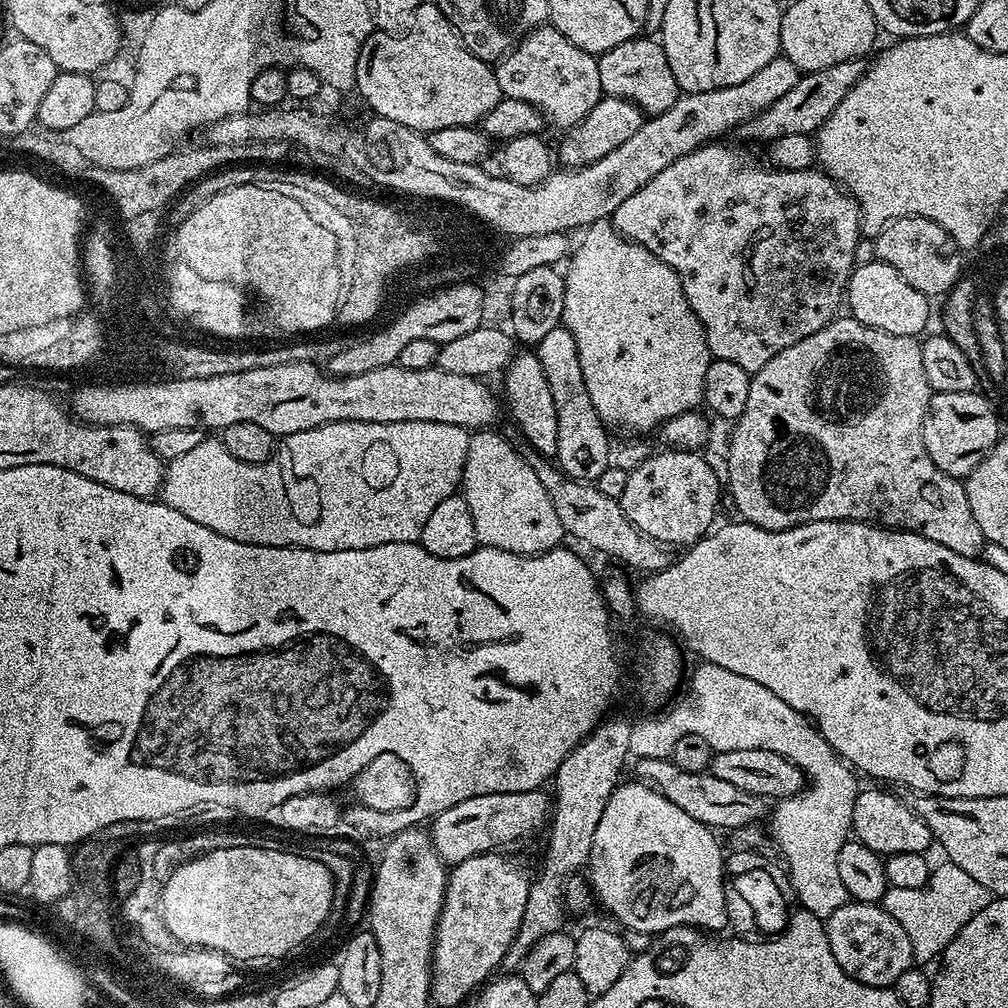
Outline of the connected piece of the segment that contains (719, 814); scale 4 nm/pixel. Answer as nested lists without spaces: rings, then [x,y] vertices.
[[[642,758],[636,760],[635,779],[648,784],[658,790],[674,806],[678,806],[685,814],[690,814],[707,828],[721,830],[720,828],[744,828],[755,820],[760,820],[769,815],[770,804],[767,799],[758,794],[746,794],[746,790],[738,790],[730,782],[722,782],[722,778],[714,778],[711,771],[687,772],[675,764],[672,759],[659,760],[658,758]]]

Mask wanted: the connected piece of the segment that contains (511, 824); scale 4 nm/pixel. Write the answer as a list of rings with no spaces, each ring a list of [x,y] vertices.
[[[535,788],[525,792],[495,792],[482,794],[474,798],[466,798],[466,802],[458,802],[458,806],[450,806],[450,810],[442,810],[430,821],[432,845],[445,865],[466,862],[466,858],[484,856],[488,852],[503,849],[503,844],[512,844],[523,836],[532,836],[540,827],[549,823],[553,814],[553,797],[547,791]]]

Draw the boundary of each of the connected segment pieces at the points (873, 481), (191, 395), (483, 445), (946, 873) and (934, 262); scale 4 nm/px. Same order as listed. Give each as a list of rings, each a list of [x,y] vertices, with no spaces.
[[[837,318],[831,320],[822,330],[810,334],[810,338],[802,338],[802,342],[786,346],[786,350],[774,354],[774,358],[770,358],[770,362],[766,362],[762,370],[751,373],[752,381],[750,394],[746,398],[746,410],[742,410],[740,417],[731,425],[732,441],[728,444],[726,488],[727,491],[728,488],[732,491],[732,500],[740,511],[739,519],[771,532],[797,528],[799,524],[819,520],[857,520],[863,524],[913,532],[922,538],[930,538],[930,542],[938,542],[938,546],[946,546],[946,550],[954,550],[954,554],[979,557],[983,553],[986,541],[978,522],[974,522],[974,514],[970,514],[970,502],[966,498],[963,483],[957,477],[948,476],[942,470],[938,470],[930,454],[926,454],[922,426],[933,390],[926,382],[926,370],[922,370],[920,346],[921,341],[915,336],[886,334],[851,318]]]
[[[311,359],[292,364],[266,366],[244,370],[236,374],[221,374],[210,378],[186,378],[185,380],[149,380],[127,382],[128,384],[84,384],[72,396],[72,408],[76,419],[85,424],[98,426],[122,426],[138,428],[145,434],[182,427],[222,430],[234,426],[234,422],[254,422],[262,426],[274,438],[298,434],[302,430],[333,424],[336,420],[357,420],[371,424],[393,424],[394,422],[446,422],[450,426],[462,426],[469,430],[484,430],[502,412],[502,404],[487,388],[483,379],[462,374],[450,374],[439,366],[424,369],[406,369],[395,363],[378,370],[366,370],[366,374],[353,376],[329,376],[323,367]]]
[[[488,434],[469,435],[462,481],[462,495],[469,504],[470,514],[473,515],[477,541],[486,548],[497,548],[523,556],[549,552],[566,536],[562,522],[558,522],[558,514],[552,508],[550,494],[541,489],[538,474],[530,470],[530,466],[519,451],[515,452],[500,436],[484,435]]]
[[[942,862],[937,868],[935,865],[930,876],[930,882],[924,885],[923,888],[888,887],[884,892],[882,906],[892,915],[894,922],[898,922],[898,926],[902,926],[902,930],[906,930],[906,938],[910,938],[913,961],[924,962],[920,960],[932,960],[936,955],[937,959],[943,954],[946,946],[950,946],[952,939],[960,933],[962,926],[966,926],[966,922],[970,922],[970,918],[974,918],[974,914],[978,914],[978,910],[982,910],[988,905],[984,900],[986,893],[988,893],[986,886],[982,886],[981,883],[970,878],[961,867],[949,862]]]
[[[903,216],[894,222],[890,222],[881,232],[874,237],[876,244],[875,259],[886,262],[886,266],[894,266],[914,290],[929,298],[943,297],[955,286],[961,278],[960,256],[962,249],[950,238],[938,222],[921,216]]]

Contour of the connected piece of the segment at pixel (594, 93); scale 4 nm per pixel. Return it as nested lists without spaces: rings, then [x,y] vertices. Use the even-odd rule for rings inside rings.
[[[551,23],[527,32],[515,49],[495,65],[498,86],[504,96],[530,102],[540,109],[549,125],[559,130],[574,127],[599,102],[602,91],[599,84],[597,57],[574,46]]]

